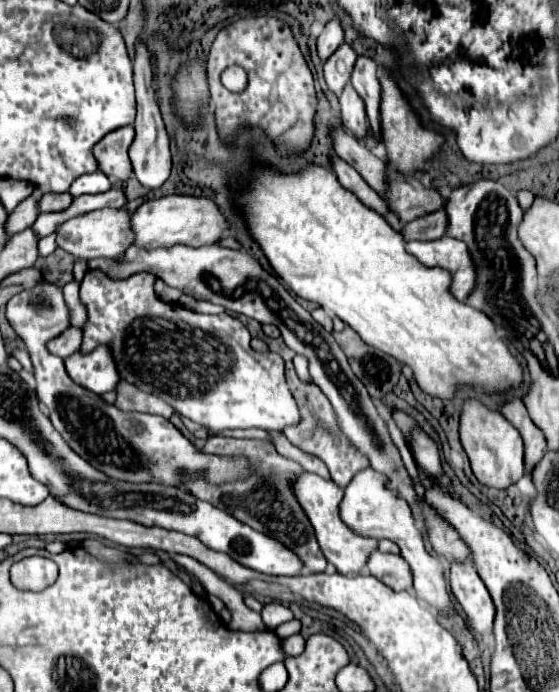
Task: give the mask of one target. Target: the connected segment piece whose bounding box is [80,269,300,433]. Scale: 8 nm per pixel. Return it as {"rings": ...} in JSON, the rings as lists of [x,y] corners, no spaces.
{"rings":[[[90,269],[80,287],[80,297],[88,307],[88,323],[84,325],[82,349],[92,351],[98,345],[110,345],[118,373],[122,379],[134,383],[146,393],[154,393],[170,403],[178,415],[192,419],[212,433],[224,429],[266,429],[282,431],[284,427],[300,423],[300,411],[284,379],[284,359],[280,355],[258,353],[250,347],[248,329],[232,315],[202,315],[180,307],[178,303],[164,303],[154,293],[154,275],[136,273],[128,279],[114,281],[100,269]]]}

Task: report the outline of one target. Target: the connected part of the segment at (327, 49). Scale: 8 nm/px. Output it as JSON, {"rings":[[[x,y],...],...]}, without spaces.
{"rings":[[[330,19],[324,25],[324,31],[318,37],[318,55],[320,55],[320,59],[326,61],[340,47],[342,41],[344,41],[344,29],[342,29],[340,21]]]}

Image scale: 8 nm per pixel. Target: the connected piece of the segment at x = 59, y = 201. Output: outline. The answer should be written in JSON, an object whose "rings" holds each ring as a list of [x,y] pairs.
{"rings":[[[44,193],[38,199],[38,209],[40,211],[62,211],[72,203],[70,193]]]}

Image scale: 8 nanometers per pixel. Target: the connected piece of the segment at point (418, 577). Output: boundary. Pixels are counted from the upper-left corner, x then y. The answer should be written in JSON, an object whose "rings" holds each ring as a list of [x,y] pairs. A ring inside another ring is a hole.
{"rings":[[[370,467],[366,471],[358,471],[352,477],[352,483],[344,489],[344,501],[340,505],[340,515],[344,523],[358,535],[394,541],[402,549],[402,557],[408,561],[412,569],[414,589],[416,589],[418,599],[428,603],[442,617],[456,615],[440,559],[426,551],[424,535],[412,519],[412,509],[394,491],[388,491],[388,487],[384,487],[384,475],[376,475],[376,471],[372,471]]]}

